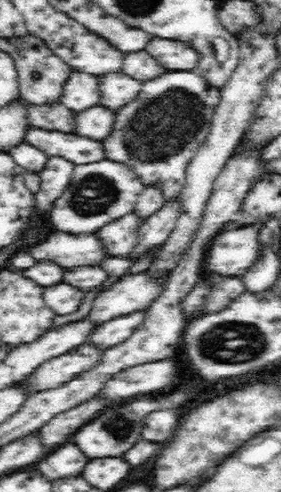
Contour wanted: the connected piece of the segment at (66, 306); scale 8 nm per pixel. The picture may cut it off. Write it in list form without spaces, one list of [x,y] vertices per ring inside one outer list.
[[[59,282],[47,286],[43,298],[58,315],[69,315],[75,313],[85,303],[85,293],[76,285]]]

